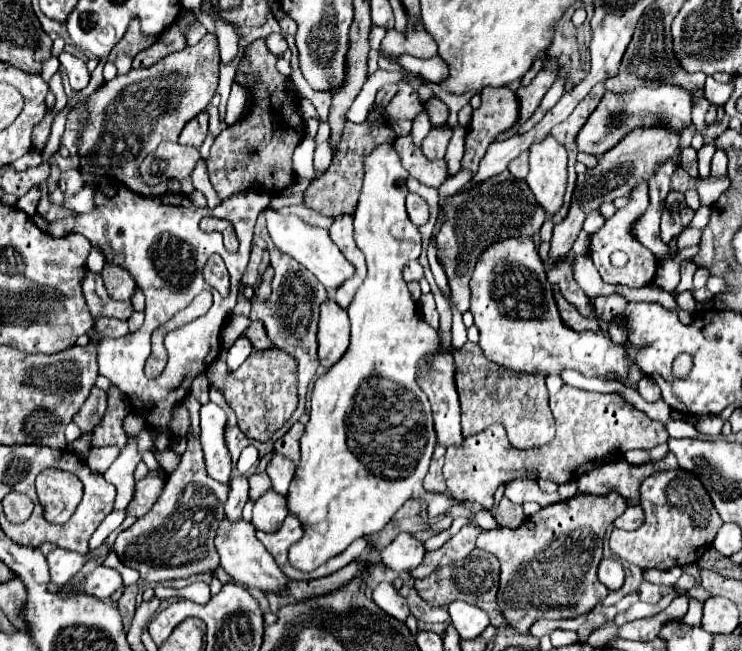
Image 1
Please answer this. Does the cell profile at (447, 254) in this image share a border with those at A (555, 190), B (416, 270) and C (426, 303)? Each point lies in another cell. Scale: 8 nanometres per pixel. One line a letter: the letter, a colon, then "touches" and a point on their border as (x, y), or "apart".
A: touches (535, 197)
B: apart
C: apart

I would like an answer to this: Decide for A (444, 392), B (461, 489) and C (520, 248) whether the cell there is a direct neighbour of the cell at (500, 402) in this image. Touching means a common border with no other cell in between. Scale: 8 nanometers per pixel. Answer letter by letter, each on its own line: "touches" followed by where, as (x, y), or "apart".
A: touches (457, 394)
B: touches (507, 435)
C: touches (505, 367)

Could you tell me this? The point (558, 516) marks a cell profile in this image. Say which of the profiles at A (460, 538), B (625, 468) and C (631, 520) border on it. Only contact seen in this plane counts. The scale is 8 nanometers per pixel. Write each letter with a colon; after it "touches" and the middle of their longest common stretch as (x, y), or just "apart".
A: touches (476, 537)
B: touches (604, 494)
C: touches (620, 514)

